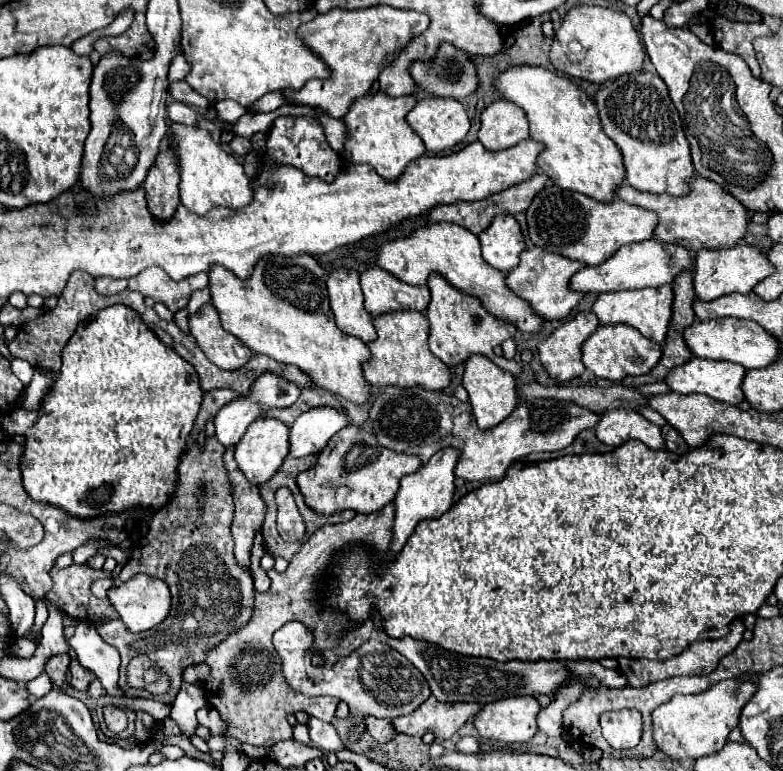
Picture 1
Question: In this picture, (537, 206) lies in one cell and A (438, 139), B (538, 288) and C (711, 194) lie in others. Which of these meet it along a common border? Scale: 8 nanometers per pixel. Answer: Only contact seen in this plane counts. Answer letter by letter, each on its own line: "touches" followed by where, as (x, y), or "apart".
A: apart
B: touches (560, 254)
C: touches (642, 208)

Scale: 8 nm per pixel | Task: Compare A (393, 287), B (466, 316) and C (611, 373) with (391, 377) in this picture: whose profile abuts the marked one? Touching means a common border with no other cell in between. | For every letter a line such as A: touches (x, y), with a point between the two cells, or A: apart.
A: touches (399, 309)
B: touches (428, 345)
C: apart

